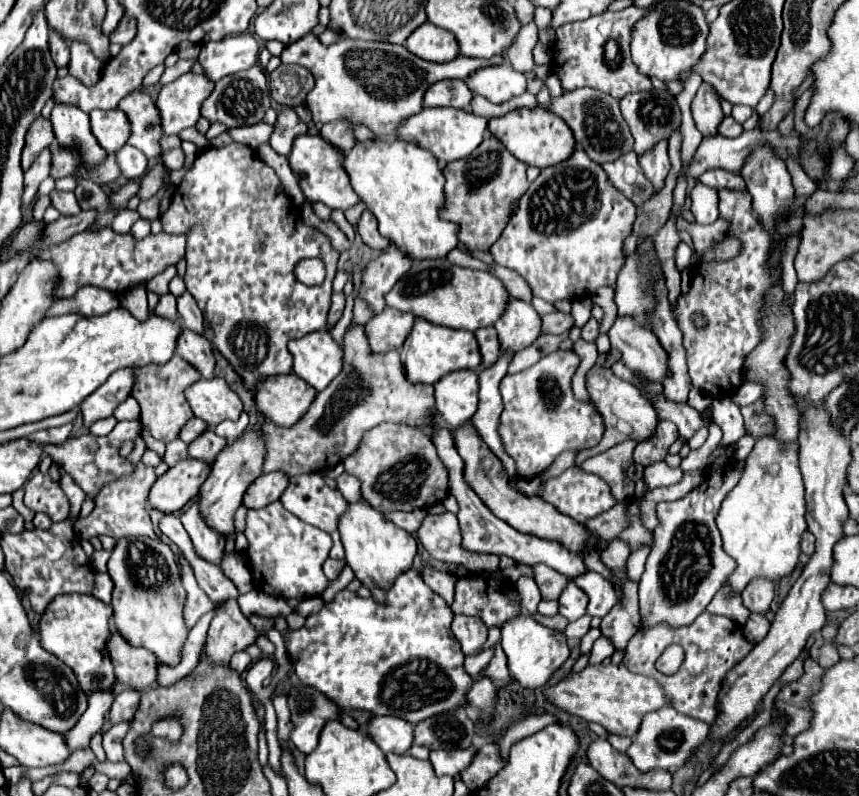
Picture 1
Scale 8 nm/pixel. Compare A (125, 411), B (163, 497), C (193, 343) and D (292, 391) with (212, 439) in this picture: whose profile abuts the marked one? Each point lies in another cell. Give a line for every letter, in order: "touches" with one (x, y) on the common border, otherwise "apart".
A: apart
B: touches (200, 460)
C: apart
D: apart

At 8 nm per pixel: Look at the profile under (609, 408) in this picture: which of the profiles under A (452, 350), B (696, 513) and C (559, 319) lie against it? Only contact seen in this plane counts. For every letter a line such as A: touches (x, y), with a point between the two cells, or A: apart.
A: apart
B: apart
C: apart

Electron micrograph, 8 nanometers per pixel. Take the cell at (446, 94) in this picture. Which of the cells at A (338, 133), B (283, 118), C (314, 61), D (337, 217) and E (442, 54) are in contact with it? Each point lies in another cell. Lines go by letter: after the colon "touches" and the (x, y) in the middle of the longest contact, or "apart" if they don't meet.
A: apart
B: apart
C: touches (438, 81)
D: apart
E: apart

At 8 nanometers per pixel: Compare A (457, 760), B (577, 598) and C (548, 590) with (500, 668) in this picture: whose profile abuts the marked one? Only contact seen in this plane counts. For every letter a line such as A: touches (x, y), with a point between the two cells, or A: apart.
A: apart
B: apart
C: apart

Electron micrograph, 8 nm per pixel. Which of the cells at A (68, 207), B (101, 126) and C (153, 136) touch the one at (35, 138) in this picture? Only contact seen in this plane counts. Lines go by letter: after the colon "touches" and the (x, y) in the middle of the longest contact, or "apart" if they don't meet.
A: apart
B: apart
C: apart

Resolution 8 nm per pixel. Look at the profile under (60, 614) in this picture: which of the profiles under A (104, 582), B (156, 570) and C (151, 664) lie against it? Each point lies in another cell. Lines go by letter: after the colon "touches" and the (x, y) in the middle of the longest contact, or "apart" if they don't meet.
A: touches (100, 600)
B: touches (111, 617)
C: touches (110, 659)

